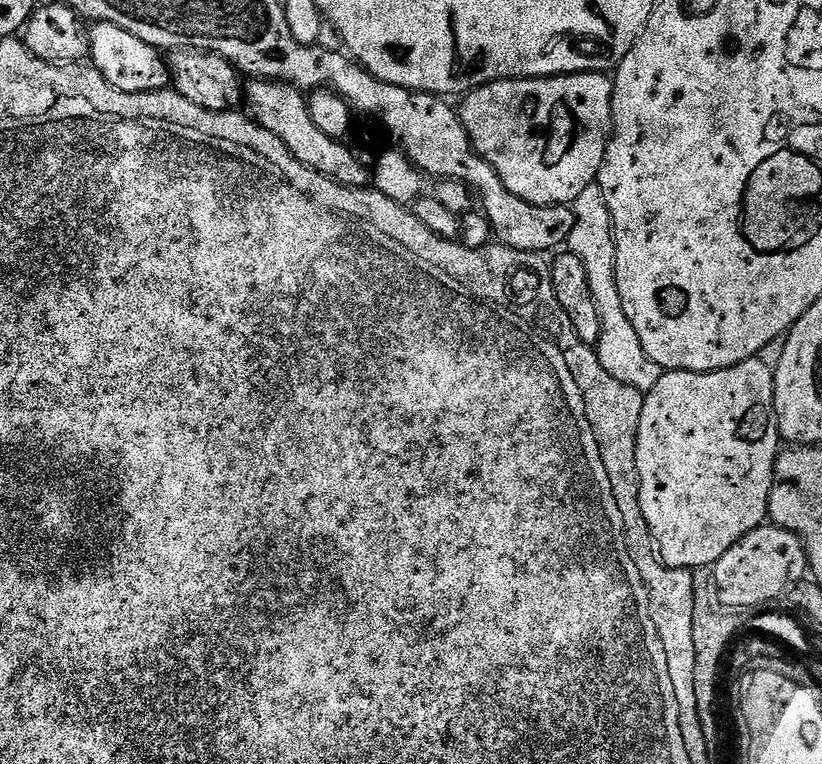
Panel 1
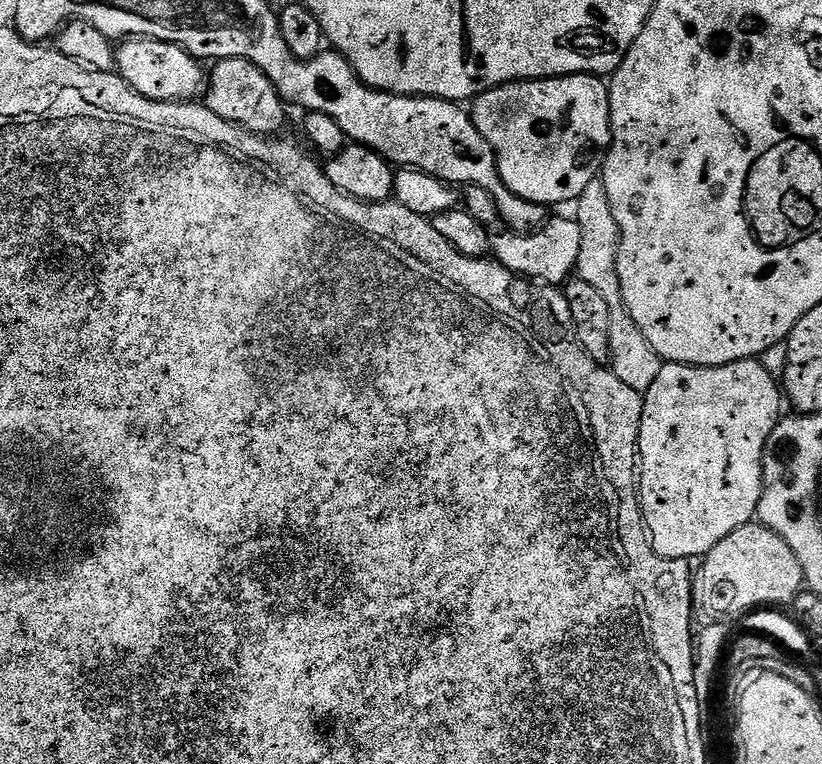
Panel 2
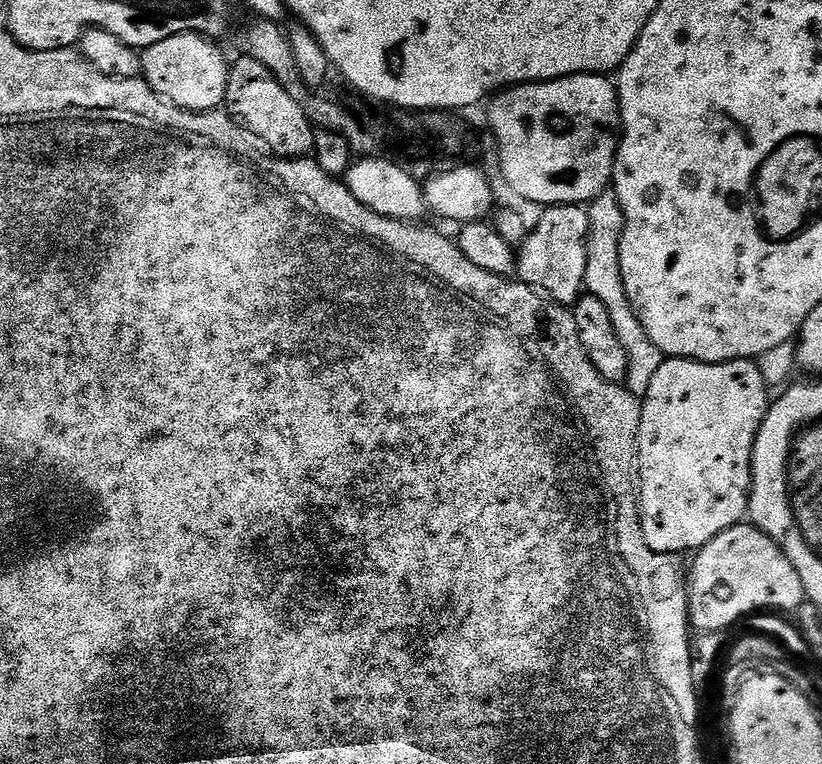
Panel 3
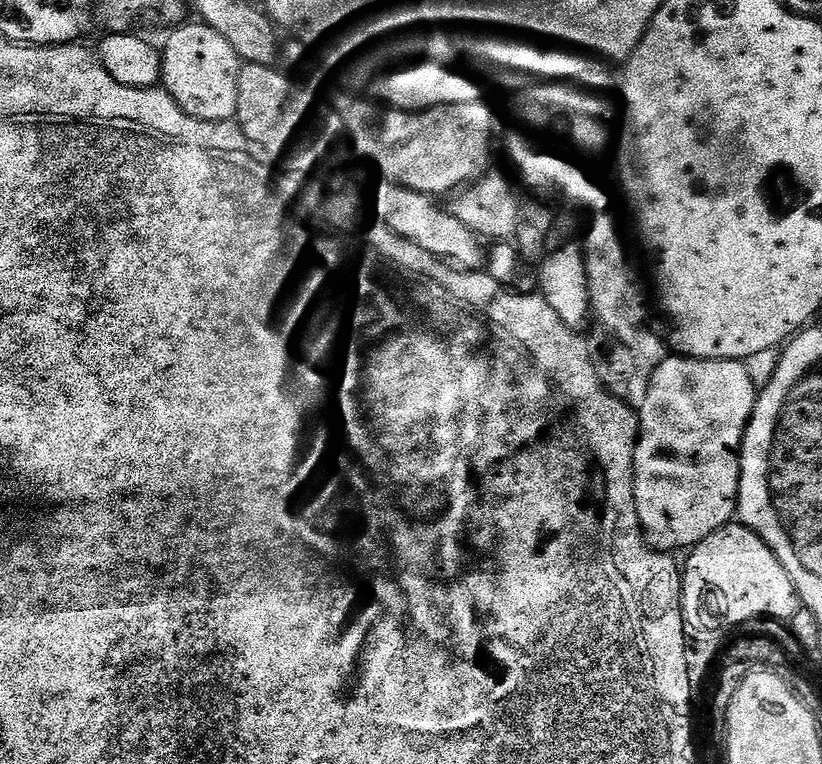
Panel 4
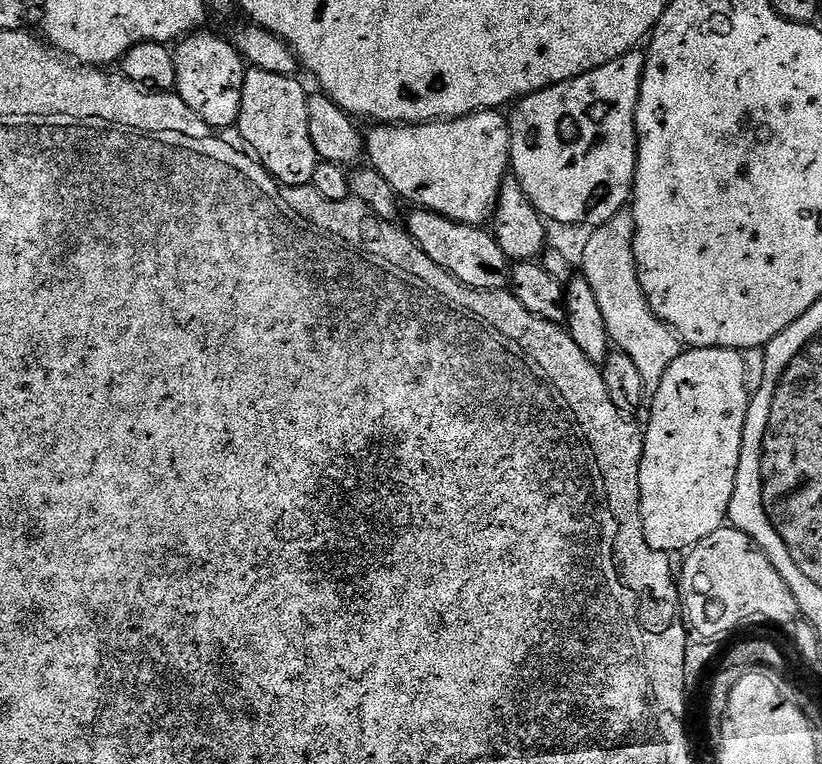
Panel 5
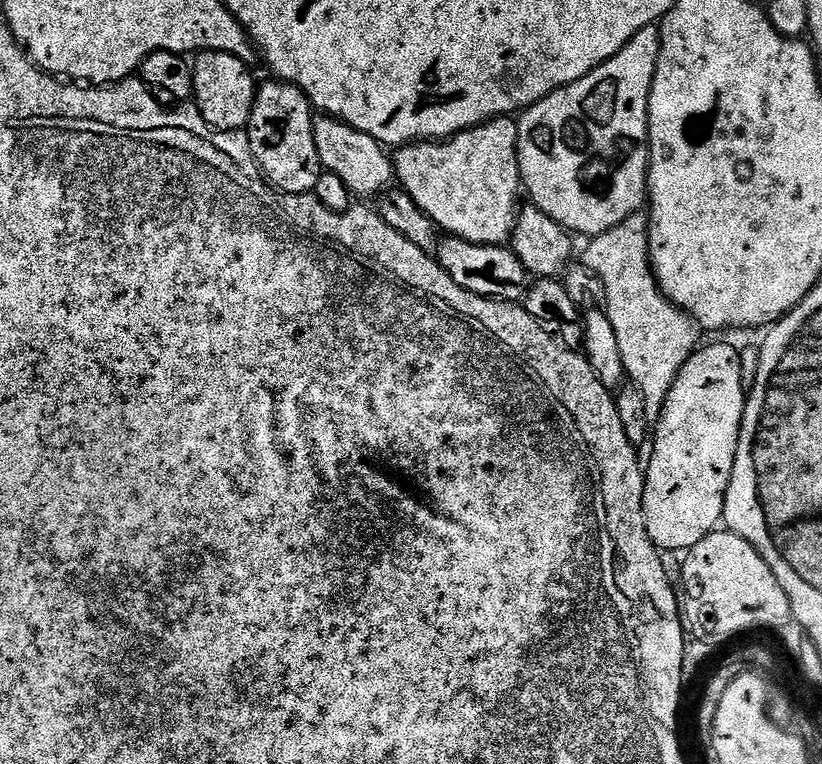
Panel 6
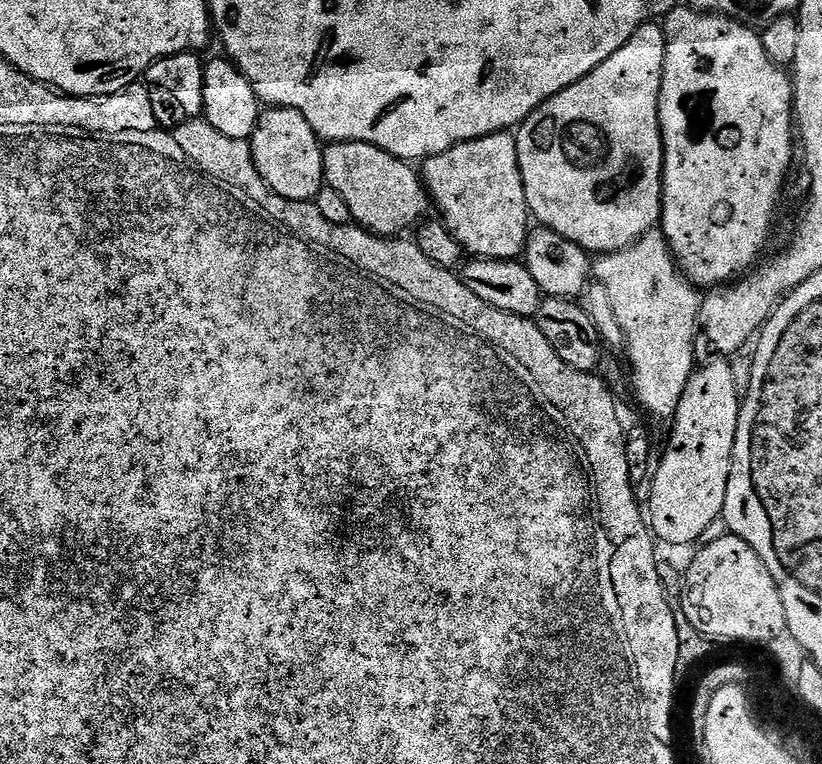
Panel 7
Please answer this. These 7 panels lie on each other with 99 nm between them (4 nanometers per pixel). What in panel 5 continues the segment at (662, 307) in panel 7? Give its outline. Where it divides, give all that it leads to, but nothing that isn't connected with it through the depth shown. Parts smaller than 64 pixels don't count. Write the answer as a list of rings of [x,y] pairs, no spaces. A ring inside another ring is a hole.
[[[631,207],[623,208],[610,222],[600,224],[587,233],[584,253],[580,260],[584,263],[582,276],[594,290],[599,309],[605,319],[608,339],[619,351],[630,354],[638,366],[644,383],[644,399],[651,402],[658,394],[658,386],[670,370],[670,362],[678,358],[682,351],[682,341],[676,331],[663,324],[653,314],[646,302],[646,294],[638,282],[638,270],[634,258],[634,214]]]

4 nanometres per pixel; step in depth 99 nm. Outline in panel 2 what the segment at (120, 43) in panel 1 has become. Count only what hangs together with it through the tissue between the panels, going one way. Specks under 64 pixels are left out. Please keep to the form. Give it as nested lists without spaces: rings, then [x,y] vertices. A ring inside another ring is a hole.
[[[128,38],[121,44],[124,45],[116,48],[118,74],[138,95],[151,100],[161,100],[167,104],[192,102],[205,95],[205,65],[195,56],[191,56],[185,48],[147,38]]]

